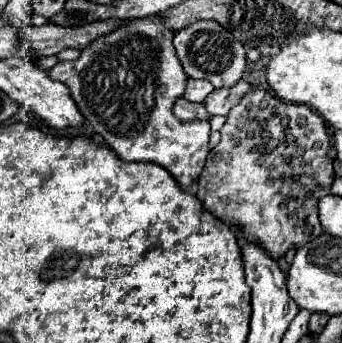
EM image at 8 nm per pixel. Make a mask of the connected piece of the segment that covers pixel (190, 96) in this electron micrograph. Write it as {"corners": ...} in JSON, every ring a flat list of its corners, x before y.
{"corners":[[189,80,183,98,189,102,203,102,213,92,213,86,205,80]]}

